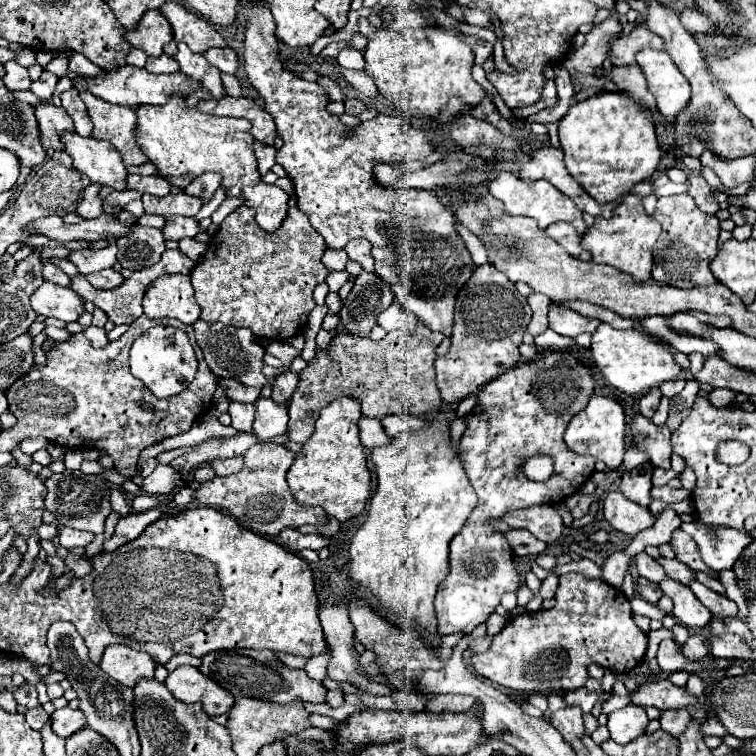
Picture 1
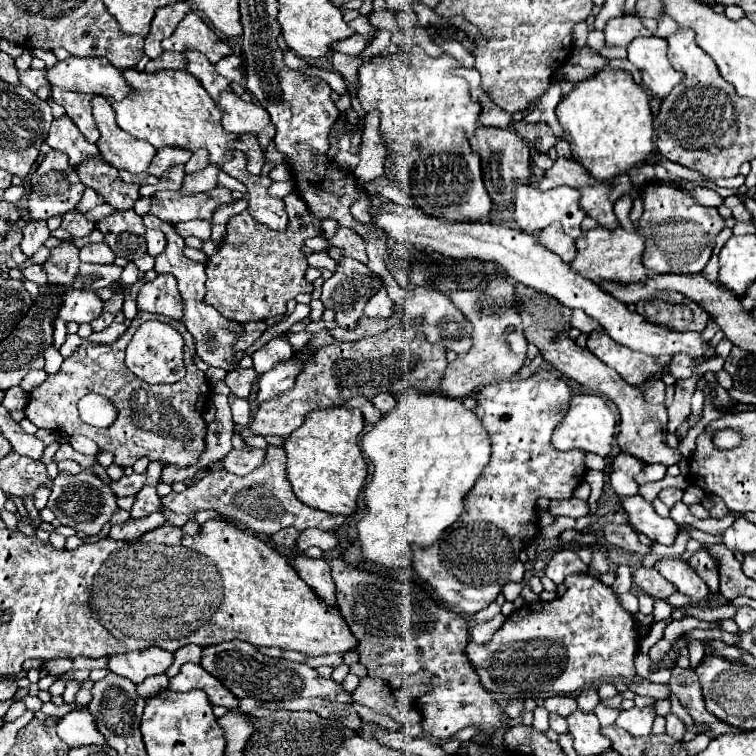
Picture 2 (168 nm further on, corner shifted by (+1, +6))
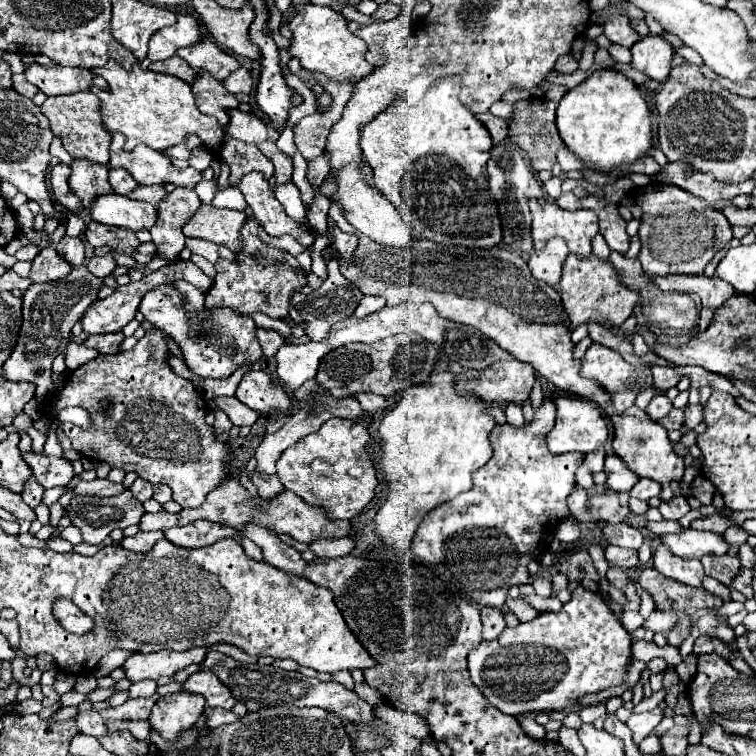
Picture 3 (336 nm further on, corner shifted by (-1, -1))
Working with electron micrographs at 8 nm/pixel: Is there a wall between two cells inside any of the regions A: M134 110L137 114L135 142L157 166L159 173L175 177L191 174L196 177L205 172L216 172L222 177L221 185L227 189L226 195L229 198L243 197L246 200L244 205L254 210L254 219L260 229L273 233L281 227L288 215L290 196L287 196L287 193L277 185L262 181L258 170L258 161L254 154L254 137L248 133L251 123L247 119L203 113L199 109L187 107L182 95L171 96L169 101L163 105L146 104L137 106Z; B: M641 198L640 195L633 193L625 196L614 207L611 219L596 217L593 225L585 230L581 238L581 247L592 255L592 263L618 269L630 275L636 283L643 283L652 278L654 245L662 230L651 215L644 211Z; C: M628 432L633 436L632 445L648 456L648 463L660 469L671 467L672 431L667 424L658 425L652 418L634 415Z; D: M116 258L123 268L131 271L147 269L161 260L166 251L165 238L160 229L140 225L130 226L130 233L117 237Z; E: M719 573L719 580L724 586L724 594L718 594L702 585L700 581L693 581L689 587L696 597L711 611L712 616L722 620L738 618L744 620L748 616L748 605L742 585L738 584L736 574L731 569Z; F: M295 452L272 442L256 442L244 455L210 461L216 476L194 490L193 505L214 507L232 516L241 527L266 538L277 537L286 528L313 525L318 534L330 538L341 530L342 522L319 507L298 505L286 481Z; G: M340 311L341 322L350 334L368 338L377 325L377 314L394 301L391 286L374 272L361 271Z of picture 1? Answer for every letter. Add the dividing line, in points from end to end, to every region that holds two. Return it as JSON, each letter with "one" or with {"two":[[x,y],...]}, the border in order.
{"A":"one","B":"one","C":"one","D":"one","E":{"two":[[723,594],[736,604],[737,617]]},"F":{"two":[[244,455],[243,465],[238,471],[216,476]]},"G":"one"}

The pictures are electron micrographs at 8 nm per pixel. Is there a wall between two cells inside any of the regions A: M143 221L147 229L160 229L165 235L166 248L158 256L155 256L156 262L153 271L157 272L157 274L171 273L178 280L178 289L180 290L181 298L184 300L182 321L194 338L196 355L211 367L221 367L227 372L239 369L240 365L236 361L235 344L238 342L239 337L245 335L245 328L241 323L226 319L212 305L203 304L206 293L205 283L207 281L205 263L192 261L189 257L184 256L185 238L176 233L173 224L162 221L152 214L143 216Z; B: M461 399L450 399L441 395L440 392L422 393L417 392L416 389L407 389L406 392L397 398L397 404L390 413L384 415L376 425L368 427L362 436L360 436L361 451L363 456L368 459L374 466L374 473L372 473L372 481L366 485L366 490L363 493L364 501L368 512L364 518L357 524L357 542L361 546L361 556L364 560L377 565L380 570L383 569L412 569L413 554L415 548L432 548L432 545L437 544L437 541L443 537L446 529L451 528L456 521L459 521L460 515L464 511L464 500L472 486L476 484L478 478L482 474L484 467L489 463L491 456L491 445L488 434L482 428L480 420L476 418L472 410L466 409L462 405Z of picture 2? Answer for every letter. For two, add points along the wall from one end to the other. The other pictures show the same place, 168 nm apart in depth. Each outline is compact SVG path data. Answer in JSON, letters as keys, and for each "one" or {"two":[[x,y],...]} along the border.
{"A":"one","B":"one"}

